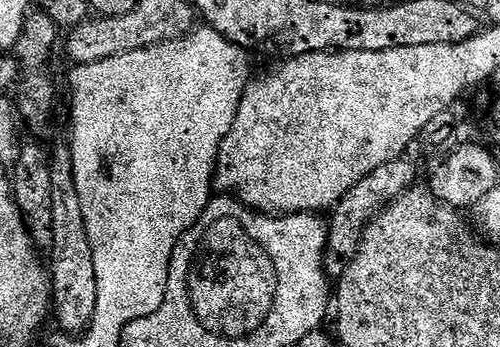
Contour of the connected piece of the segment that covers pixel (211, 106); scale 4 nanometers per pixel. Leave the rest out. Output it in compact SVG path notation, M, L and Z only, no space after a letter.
M195 28L191 30L185 38L177 38L171 42L161 42L158 46L149 46L143 50L133 50L127 54L117 54L108 60L95 62L93 66L75 65L73 67L74 71L70 74L70 94L74 99L70 102L70 139L68 139L68 145L70 148L70 159L72 160L72 172L76 180L76 193L80 195L80 208L84 208L84 220L88 224L88 240L92 244L92 252L94 253L96 284L102 284L102 330L118 330L118 322L122 322L126 326L126 314L139 314L140 317L143 318L144 316L152 316L155 310L160 308L164 287L168 284L170 261L174 255L176 244L184 237L188 230L194 227L196 220L202 215L204 208L211 200L212 183L214 181L214 165L218 162L218 149L222 147L222 141L228 136L228 132L236 120L236 112L240 108L240 100L244 96L246 87L249 86L252 81L252 73L250 74L250 58L251 55L247 53L247 51L243 50L241 46L234 46L224 36L214 33L214 31L209 28Z

